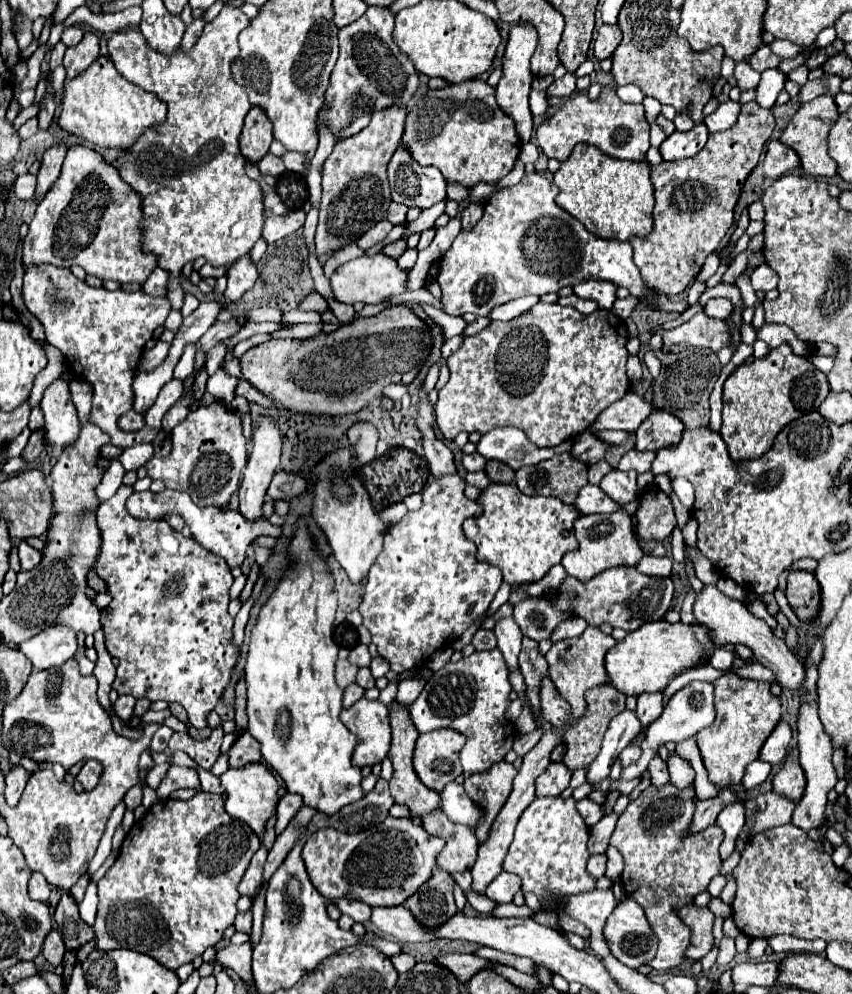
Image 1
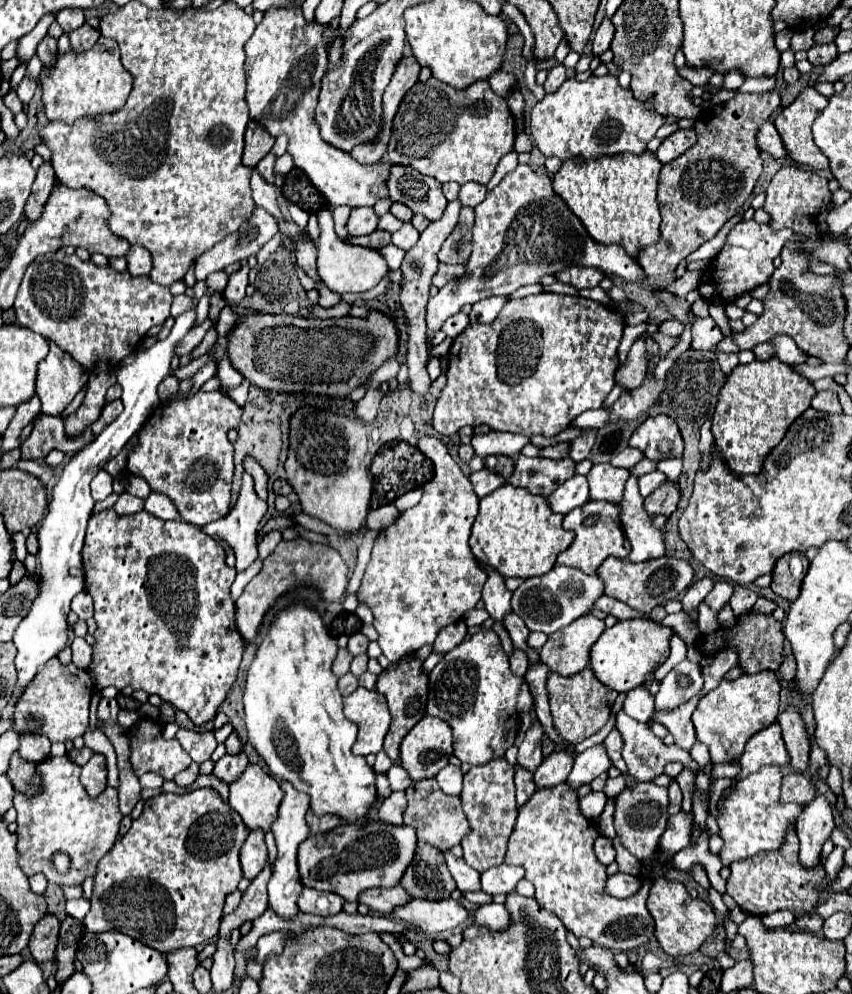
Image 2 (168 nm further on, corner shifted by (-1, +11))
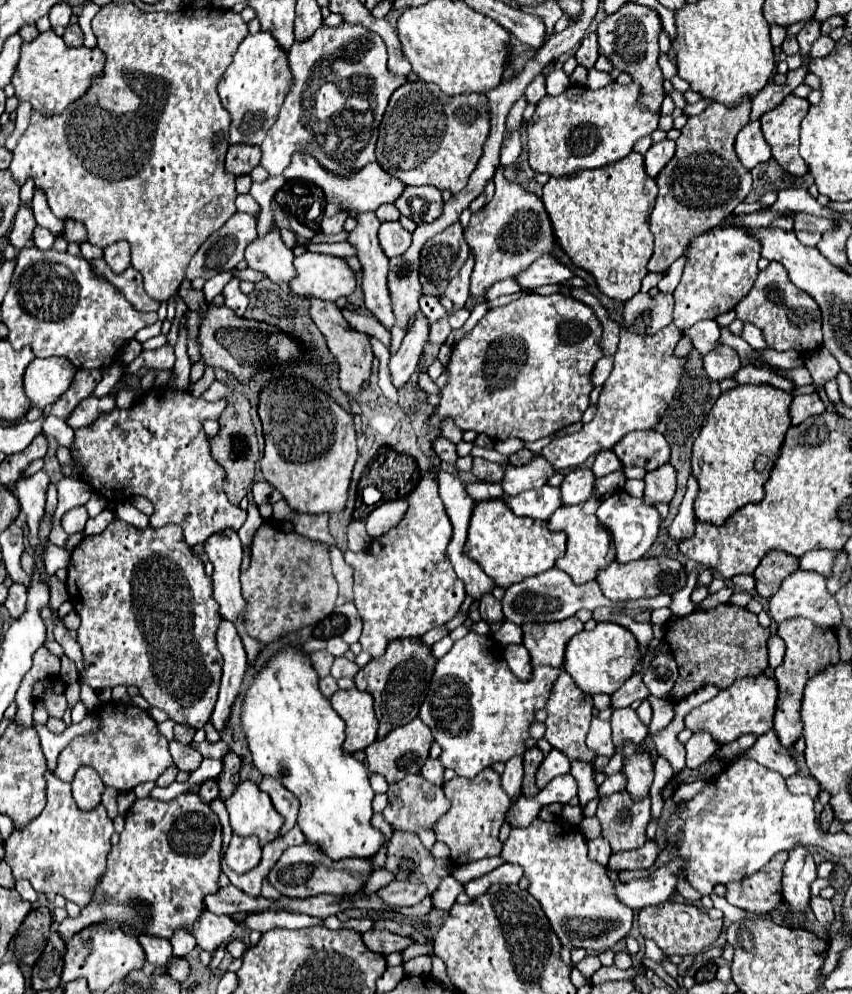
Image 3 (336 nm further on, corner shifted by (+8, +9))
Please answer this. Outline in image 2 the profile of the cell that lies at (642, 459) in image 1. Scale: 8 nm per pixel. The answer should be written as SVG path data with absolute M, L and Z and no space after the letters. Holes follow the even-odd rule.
M624 448L620 454L616 454L612 458L612 466L620 466L620 468L634 468L640 460L644 458L644 454L640 454L640 450L636 448Z

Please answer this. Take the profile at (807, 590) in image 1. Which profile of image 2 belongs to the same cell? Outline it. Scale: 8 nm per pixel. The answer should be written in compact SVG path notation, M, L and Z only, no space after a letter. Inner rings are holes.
M790 554L782 556L776 566L774 566L774 572L772 572L772 590L776 594L780 594L782 598L794 602L800 594L800 580L792 578L790 570L788 570L788 560L790 560Z

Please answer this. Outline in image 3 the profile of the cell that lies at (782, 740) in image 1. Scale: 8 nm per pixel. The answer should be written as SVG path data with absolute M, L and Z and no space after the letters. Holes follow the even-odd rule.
M773 730L761 734L761 736L757 738L755 746L749 748L743 756L759 762L761 766L765 766L765 768L769 768L769 770L779 772L779 774L785 776L785 778L797 774L797 770L799 770L795 758L791 756L791 752L789 752L787 748L781 746L781 742L777 740L777 734L775 734Z

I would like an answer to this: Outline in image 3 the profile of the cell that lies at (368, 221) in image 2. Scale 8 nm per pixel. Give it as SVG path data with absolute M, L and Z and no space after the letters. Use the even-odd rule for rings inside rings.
M337 212L333 218L323 218L319 230L323 234L339 234L343 230L343 222L347 220L347 214L345 212Z

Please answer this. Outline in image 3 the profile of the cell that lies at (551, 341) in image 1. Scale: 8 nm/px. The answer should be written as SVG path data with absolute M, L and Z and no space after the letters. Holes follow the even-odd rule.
M527 294L507 306L487 312L453 348L449 362L449 384L441 390L441 404L435 410L435 416L429 418L429 426L439 432L443 418L451 416L461 430L487 434L491 440L519 438L533 442L555 434L565 426L581 422L593 390L591 372L597 360L603 356L599 346L601 334L603 326L595 312L587 304L577 302L567 294Z

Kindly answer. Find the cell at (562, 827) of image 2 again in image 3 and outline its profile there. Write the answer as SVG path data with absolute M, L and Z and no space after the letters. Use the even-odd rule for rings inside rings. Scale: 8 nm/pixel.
M535 818L527 828L513 828L507 842L503 844L501 852L505 862L513 862L523 866L525 878L529 878L529 894L535 896L543 912L547 914L553 932L561 940L561 946L569 948L585 948L595 952L605 952L613 948L613 944L621 938L625 938L633 924L633 910L629 906L623 906L619 898L615 896L613 884L607 876L607 868L601 864L595 864L587 858L587 840L579 832L577 826L563 824L563 822L543 822Z

